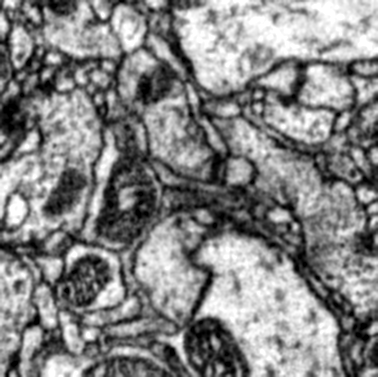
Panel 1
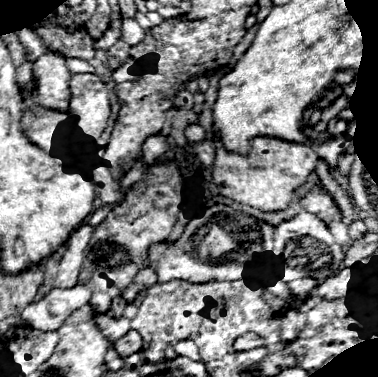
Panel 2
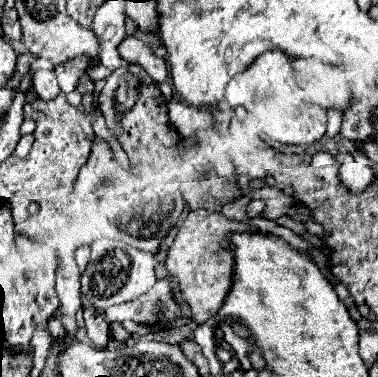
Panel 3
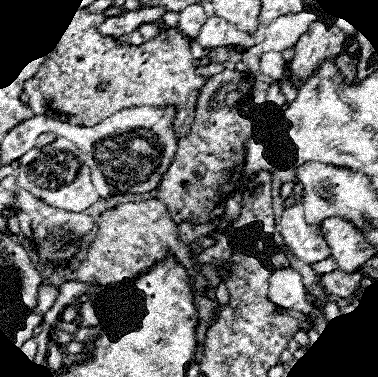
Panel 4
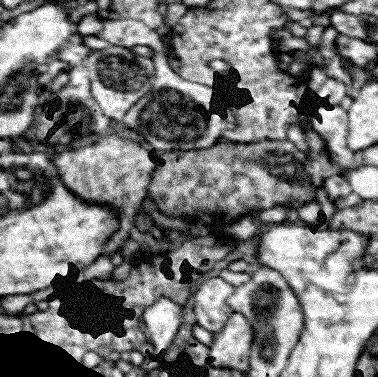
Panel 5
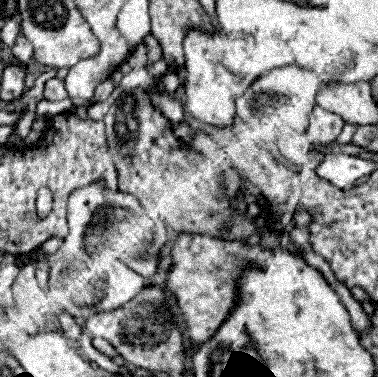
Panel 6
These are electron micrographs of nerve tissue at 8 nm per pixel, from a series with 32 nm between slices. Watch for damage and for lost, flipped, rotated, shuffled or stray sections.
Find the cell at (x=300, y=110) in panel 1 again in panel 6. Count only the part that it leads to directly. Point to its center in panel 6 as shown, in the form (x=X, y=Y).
(x=323, y=126)

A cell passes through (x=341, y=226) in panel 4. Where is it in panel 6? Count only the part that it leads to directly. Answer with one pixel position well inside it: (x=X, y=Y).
(x=353, y=102)

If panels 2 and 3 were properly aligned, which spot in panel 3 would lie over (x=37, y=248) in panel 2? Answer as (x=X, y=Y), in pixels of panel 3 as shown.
(x=167, y=23)

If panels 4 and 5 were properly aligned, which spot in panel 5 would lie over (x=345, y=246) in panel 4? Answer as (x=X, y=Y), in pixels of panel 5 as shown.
(x=235, y=345)

